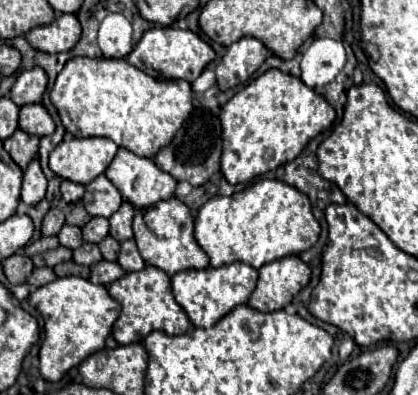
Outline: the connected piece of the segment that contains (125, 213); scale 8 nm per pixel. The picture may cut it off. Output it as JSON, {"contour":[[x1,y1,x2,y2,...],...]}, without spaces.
{"contour":[[122,203,120,209,110,217,110,237,114,237,120,243,132,239,132,217,134,207,130,203]]}

